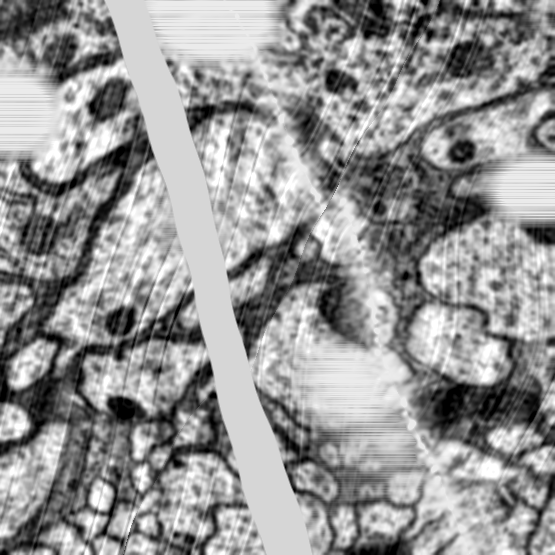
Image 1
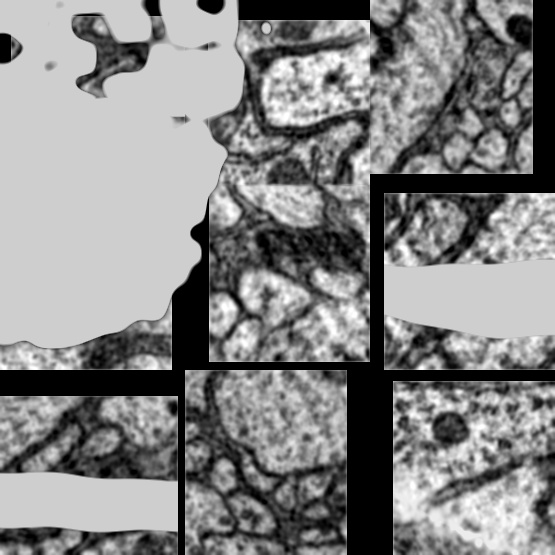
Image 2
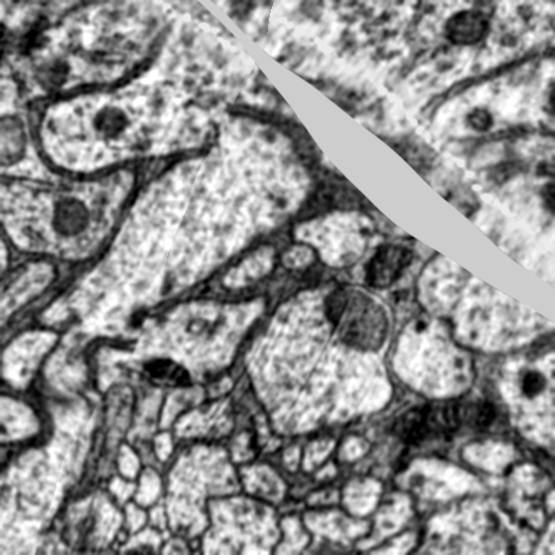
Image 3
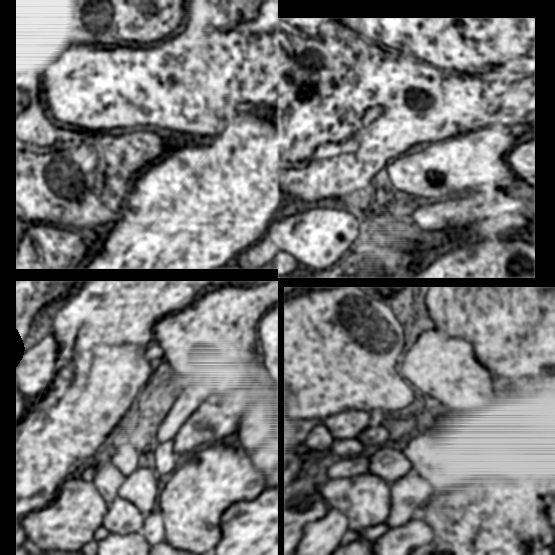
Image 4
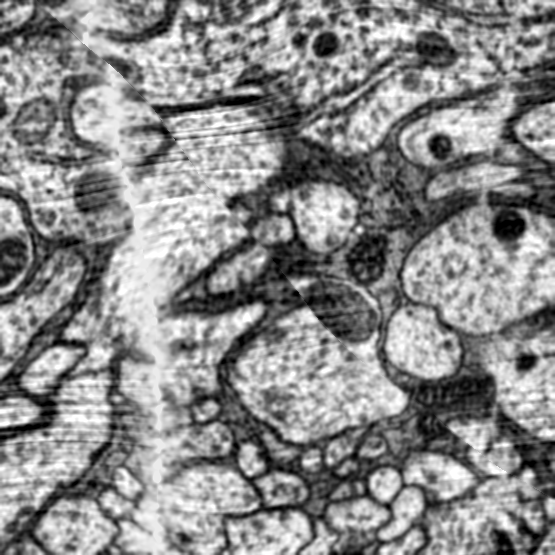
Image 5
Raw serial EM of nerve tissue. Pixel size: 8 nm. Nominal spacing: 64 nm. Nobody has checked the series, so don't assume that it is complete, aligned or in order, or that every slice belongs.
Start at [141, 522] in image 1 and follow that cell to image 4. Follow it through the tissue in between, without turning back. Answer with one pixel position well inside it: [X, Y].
[154, 530]

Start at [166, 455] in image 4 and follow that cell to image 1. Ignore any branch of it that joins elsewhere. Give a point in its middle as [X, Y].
[141, 477]

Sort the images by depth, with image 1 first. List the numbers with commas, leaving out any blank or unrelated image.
1, 3, 5, 2, 4

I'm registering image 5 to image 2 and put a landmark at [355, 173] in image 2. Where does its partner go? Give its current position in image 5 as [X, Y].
[153, 176]

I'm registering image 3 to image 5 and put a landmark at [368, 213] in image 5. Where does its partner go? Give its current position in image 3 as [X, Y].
[386, 227]

